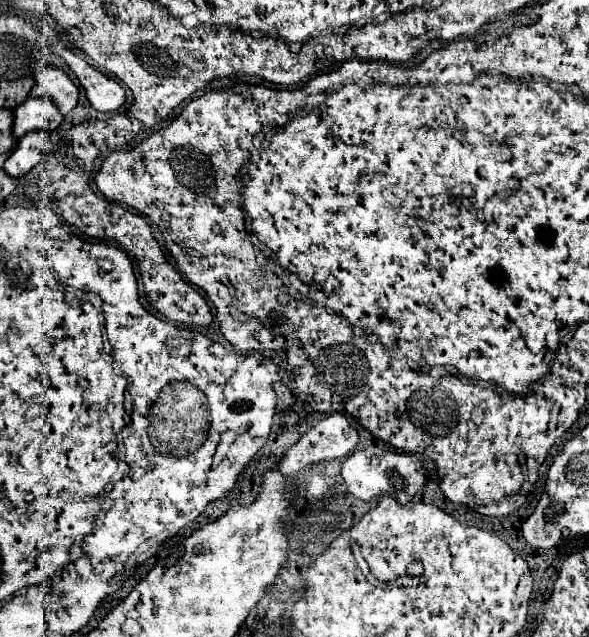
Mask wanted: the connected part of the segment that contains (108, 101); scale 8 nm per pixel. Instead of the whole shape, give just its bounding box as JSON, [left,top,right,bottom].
[60,47,126,113]

